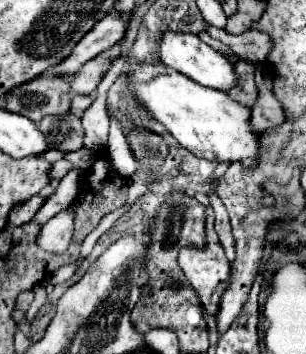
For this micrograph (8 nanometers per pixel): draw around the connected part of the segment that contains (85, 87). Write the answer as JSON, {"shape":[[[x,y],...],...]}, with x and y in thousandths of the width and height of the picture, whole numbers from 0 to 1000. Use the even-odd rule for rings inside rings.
{"shape":[[[373,127],[359,133],[353,144],[333,144],[327,155],[314,155],[307,167],[294,167],[268,195],[261,206],[229,229],[229,246],[242,263],[261,263],[261,268],[294,268],[301,257],[314,257],[320,234],[333,229],[333,218],[346,212],[359,178],[373,167],[399,161],[399,133],[392,127]]]}

